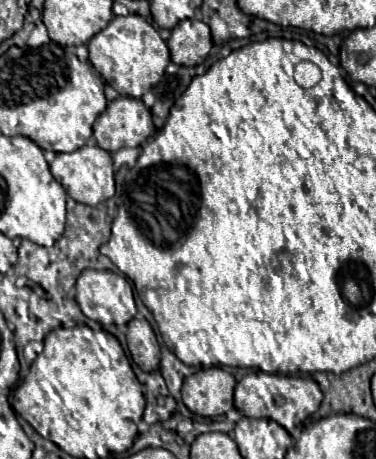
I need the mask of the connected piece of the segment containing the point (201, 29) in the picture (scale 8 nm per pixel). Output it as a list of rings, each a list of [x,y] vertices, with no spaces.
[[[198,19],[180,21],[172,29],[172,35],[168,39],[168,49],[176,65],[184,65],[184,67],[200,65],[212,49],[210,27]]]

